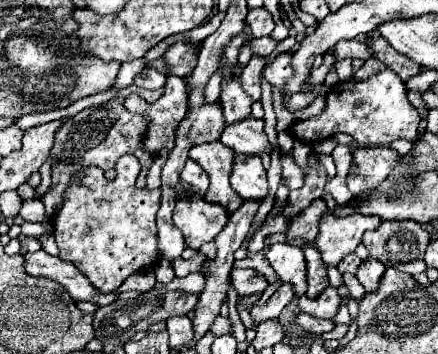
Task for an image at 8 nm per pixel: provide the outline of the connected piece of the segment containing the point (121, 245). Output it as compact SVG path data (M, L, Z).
M124 155L114 169L116 179L106 181L104 171L86 167L80 179L68 183L62 209L52 219L54 237L60 247L58 257L76 265L100 293L114 293L128 275L158 263L156 213L162 189L136 187L140 163L132 155Z

